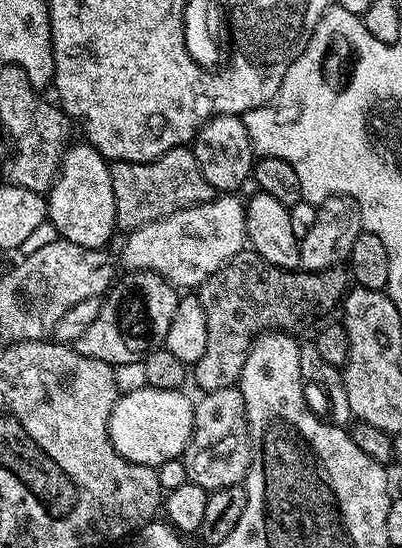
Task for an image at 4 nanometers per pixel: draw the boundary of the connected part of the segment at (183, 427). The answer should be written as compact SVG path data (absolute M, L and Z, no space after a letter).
M147 386L124 392L109 418L109 440L115 453L132 463L156 468L163 465L163 461L182 458L193 435L194 400L185 394L184 390Z

